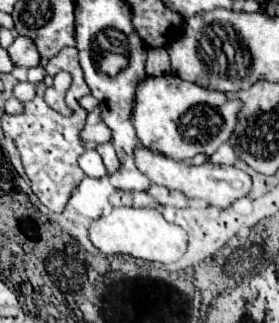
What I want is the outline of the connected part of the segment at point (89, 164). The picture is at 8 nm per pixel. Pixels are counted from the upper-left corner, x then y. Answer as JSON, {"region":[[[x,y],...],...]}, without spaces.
{"region":[[[88,148],[88,150],[80,156],[78,162],[80,162],[80,168],[84,170],[86,176],[90,176],[90,178],[102,178],[102,176],[106,176],[106,168],[104,168],[102,158],[100,158],[100,154],[98,154],[96,150]]]}

